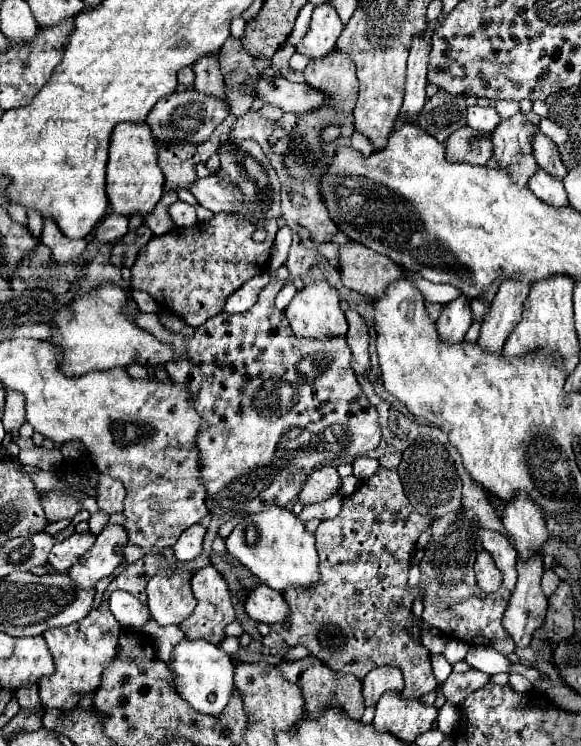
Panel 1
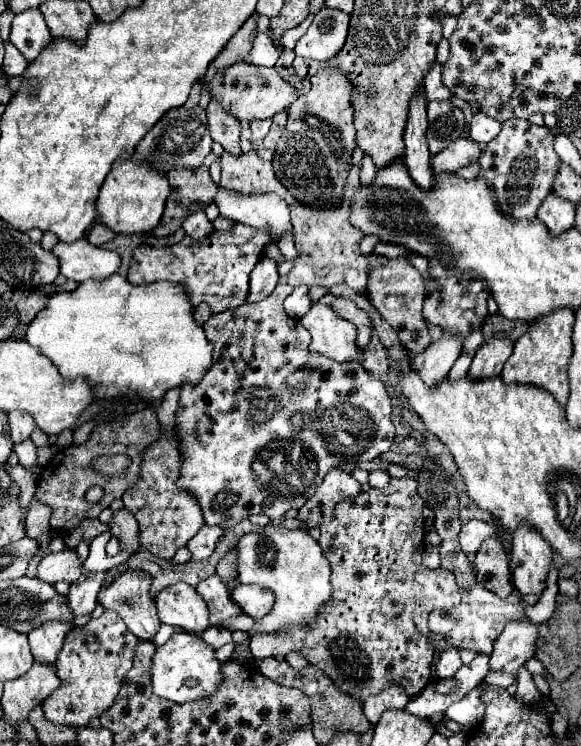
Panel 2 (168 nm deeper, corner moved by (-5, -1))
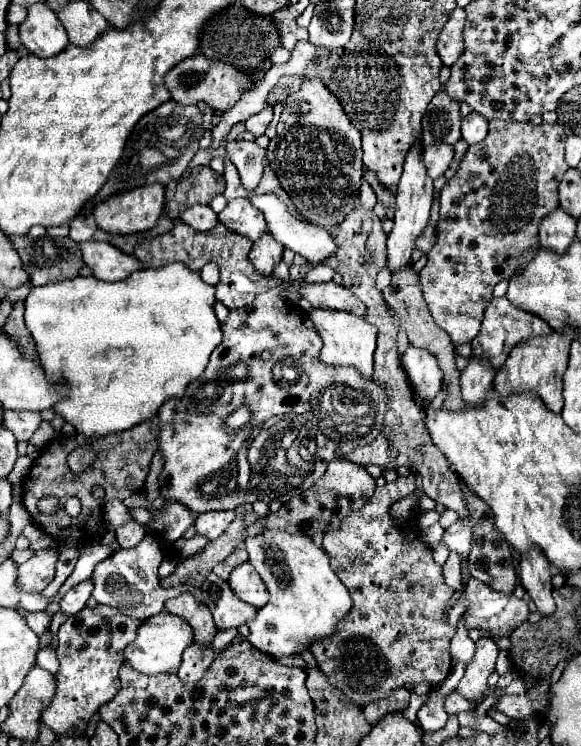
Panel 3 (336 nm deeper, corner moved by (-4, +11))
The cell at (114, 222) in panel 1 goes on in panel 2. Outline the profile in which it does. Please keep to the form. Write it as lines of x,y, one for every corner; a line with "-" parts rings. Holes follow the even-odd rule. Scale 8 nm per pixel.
95,224
95,226
89,230
89,234
87,234
87,240
89,240
93,246
101,246
101,244
113,240
113,238
115,238
115,234
109,232
109,228
103,226
103,224

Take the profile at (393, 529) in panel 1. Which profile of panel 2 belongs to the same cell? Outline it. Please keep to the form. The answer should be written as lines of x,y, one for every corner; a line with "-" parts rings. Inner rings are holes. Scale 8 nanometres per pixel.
391,478
389,486
383,488
383,490
377,490
377,488
371,488
367,492
361,492
357,498
353,500
345,500
341,502
337,508
335,508
335,516
333,520
321,524
321,538
319,538
319,546
325,554
325,558
329,560
331,564
331,584
333,584
333,600
321,610
321,614
317,616
317,624
311,624
311,626
291,626
289,630
285,632
277,632
277,634
263,634
263,636
253,636
251,638
251,654
253,658
267,658
267,656
285,656
289,652
299,652
309,664
317,666
319,670
323,670
331,680
333,684
347,692
349,696
357,698
357,700
365,700
369,696
375,696
377,692
383,692
385,688
389,688
391,684
401,684
407,692
407,696
417,696
429,682
431,682
431,670
433,670
433,660
435,660
435,648
431,646
429,642
429,636
431,636
431,630
427,628
427,622
429,622
429,612
437,610
437,608
453,608
461,602
461,596
459,596
459,588
455,584
455,576
445,570
445,568
427,568
423,566
421,562
421,554
423,554
423,500
421,496
417,494
417,482
413,478

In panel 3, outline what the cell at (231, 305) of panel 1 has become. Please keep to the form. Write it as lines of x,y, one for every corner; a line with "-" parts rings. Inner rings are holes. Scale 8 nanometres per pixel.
264,234
264,240
256,240
250,250
250,262
262,276
270,276
274,266
282,260
282,244
276,244
270,234

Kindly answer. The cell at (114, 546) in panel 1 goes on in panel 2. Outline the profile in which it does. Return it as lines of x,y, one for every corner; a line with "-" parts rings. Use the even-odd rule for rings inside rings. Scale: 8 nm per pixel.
97,572
97,574
91,574
87,580
79,580
79,582
71,584
67,600
69,600
69,608
73,608
75,616
85,616
95,610
97,592
103,586
105,574
107,572

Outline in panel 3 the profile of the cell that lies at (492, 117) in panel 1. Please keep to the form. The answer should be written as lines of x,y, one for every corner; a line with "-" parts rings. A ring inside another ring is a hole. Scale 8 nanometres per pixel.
470,112
468,116
464,116
462,120
462,138
468,144
476,144
480,140
484,140
488,134
488,120
484,116
480,116
478,112

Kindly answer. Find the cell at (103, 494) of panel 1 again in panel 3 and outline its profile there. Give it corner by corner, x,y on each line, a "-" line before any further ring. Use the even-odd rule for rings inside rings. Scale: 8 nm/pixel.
130,518
126,524
116,528
116,540
122,548
134,548
146,536
146,528

